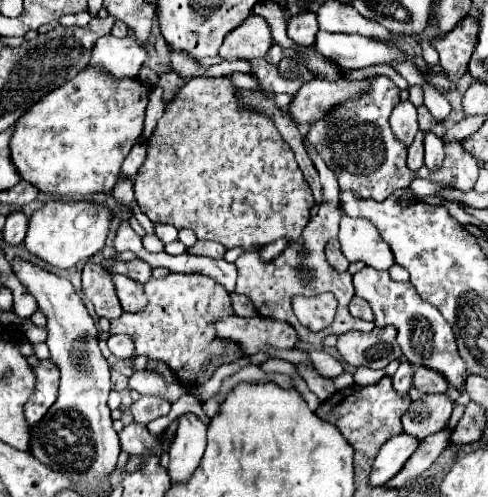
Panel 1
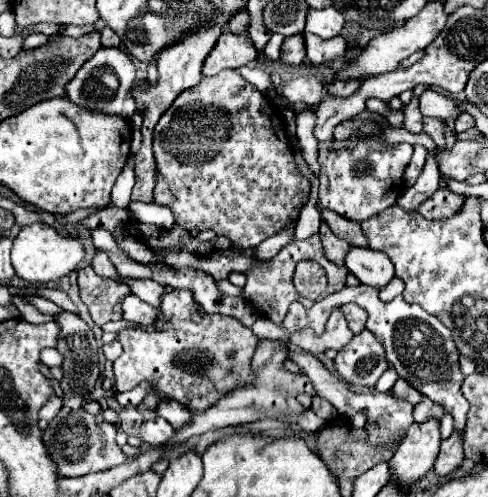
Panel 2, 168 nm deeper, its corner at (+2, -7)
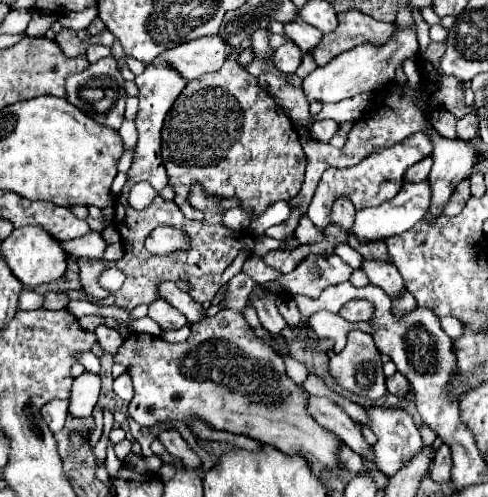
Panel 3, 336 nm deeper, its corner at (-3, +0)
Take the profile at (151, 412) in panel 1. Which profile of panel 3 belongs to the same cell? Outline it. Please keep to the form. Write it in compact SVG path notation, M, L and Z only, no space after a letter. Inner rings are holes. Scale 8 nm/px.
M167 429L167 431L161 431L157 435L157 439L165 445L165 449L177 457L179 461L183 461L183 465L187 469L193 469L193 467L199 467L201 465L201 459L197 457L197 453L187 445L187 441L181 437L181 433L177 429Z

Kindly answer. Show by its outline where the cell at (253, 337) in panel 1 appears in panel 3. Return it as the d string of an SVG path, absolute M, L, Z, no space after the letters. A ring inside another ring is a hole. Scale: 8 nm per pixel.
M365 407L367 417L369 417L369 427L377 435L377 443L373 445L373 455L375 455L375 465L379 471L383 471L387 477L395 475L395 471L407 463L417 451L421 451L423 441L421 435L413 423L413 417L403 409L403 407Z

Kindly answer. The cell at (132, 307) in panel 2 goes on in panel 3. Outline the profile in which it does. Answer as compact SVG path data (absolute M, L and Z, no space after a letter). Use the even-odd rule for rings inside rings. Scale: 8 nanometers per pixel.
M157 299L149 305L149 317L163 329L179 329L187 323L187 319L163 299Z

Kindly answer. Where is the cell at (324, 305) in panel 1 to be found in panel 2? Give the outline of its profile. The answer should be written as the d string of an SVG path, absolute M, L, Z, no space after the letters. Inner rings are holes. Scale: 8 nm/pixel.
M364 284L354 286L354 288L346 286L340 292L334 292L323 300L314 302L314 306L308 312L304 310L304 306L300 302L293 302L292 308L288 310L282 324L272 324L272 320L268 320L268 318L256 320L252 326L252 332L256 332L258 338L272 338L272 340L280 338L284 342L288 342L290 334L294 334L296 330L302 330L306 326L310 326L316 334L322 334L326 320L334 308L338 308L340 304L348 304L348 302L354 302L368 312L366 330L370 330L376 336L376 340L384 346L386 360L394 366L398 376L404 378L410 386L414 386L422 396L428 396L434 404L442 406L444 412L452 414L454 430L458 434L464 434L468 402L464 400L464 396L460 392L460 384L464 378L462 378L462 372L458 366L458 350L454 346L450 330L436 316L428 314L418 304L408 304L402 296L394 298L392 302L382 302L378 298L376 288L368 288Z

